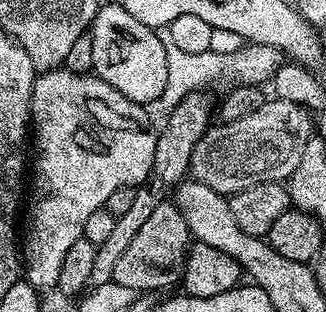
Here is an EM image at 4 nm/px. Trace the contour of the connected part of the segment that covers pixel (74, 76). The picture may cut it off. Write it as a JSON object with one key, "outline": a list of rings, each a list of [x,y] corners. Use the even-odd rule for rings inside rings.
{"outline":[[[65,67],[57,69],[47,69],[39,72],[34,79],[32,87],[32,99],[30,100],[30,125],[32,126],[32,145],[40,152],[32,157],[32,173],[34,169],[34,214],[30,217],[30,226],[26,229],[26,241],[24,237],[24,280],[34,289],[45,291],[57,290],[58,280],[60,279],[60,266],[64,264],[64,255],[68,255],[68,250],[72,248],[72,243],[80,239],[84,231],[84,223],[92,211],[103,208],[106,200],[117,188],[142,187],[150,180],[152,163],[156,155],[156,125],[150,122],[150,117],[146,114],[147,110],[134,101],[129,101],[120,91],[116,91],[115,85],[109,85],[101,81],[96,75],[90,73],[74,73]]]}

